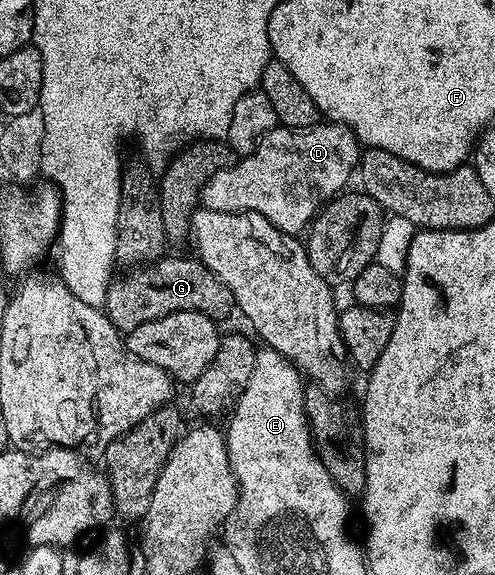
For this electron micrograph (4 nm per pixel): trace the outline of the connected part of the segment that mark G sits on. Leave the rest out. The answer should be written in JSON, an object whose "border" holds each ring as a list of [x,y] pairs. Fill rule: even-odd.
{"border":[[[169,256],[130,268],[126,277],[118,276],[110,283],[103,309],[122,334],[129,334],[142,323],[151,323],[151,319],[163,319],[163,315],[179,311],[199,311],[214,319],[222,319],[234,312],[231,291],[206,265],[192,256]]]}

